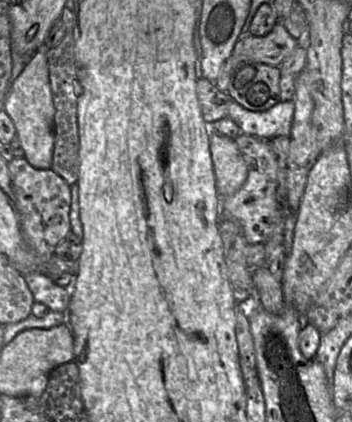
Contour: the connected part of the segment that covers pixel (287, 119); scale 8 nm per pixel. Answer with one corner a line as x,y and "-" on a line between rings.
231,98
227,116
240,128
242,133
263,139
275,136
290,136
295,112
293,99
280,100
264,111
252,111
244,108

